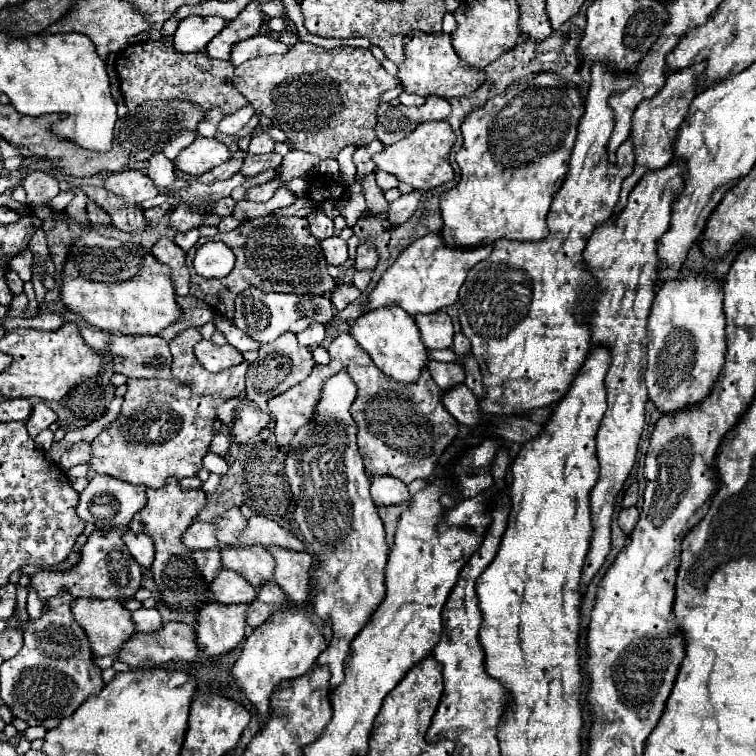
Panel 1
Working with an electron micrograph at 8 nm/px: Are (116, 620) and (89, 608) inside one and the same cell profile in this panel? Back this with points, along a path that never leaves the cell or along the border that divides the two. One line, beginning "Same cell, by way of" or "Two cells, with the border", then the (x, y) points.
Same cell, by way of (102, 616)

